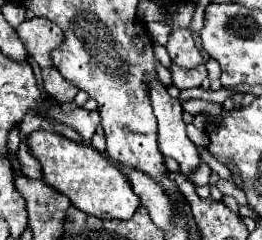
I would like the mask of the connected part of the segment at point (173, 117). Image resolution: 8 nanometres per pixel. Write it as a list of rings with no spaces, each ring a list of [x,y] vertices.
[[[151,79],[151,105],[155,111],[155,117],[159,121],[159,149],[165,157],[173,157],[179,165],[185,177],[189,177],[199,165],[201,157],[197,153],[197,145],[189,141],[185,133],[183,123],[183,109],[179,99],[173,99],[167,89],[161,85],[161,81]]]

